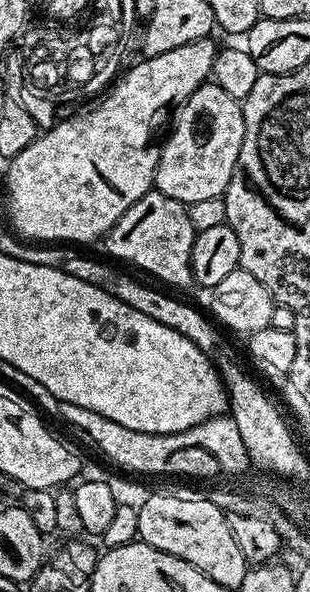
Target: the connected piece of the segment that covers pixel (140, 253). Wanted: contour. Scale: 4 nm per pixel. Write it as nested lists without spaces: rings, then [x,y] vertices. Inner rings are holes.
[[[152,192],[141,196],[113,224],[113,228],[107,233],[105,245],[107,250],[115,258],[123,262],[132,262],[139,270],[168,282],[171,286],[191,286],[191,249],[197,233],[197,226],[191,223],[187,215],[188,207],[184,203],[173,200],[169,196],[158,192]]]

